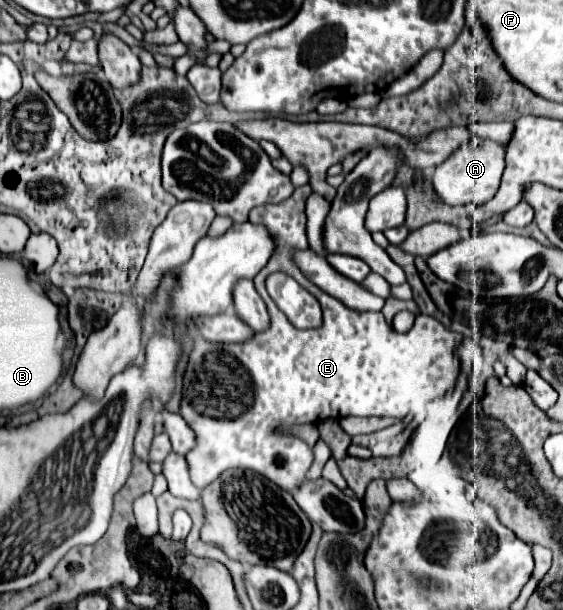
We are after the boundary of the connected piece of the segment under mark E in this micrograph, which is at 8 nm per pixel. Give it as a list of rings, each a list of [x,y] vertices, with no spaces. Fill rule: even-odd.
[[[306,184],[296,188],[286,202],[274,206],[258,206],[250,212],[250,222],[264,224],[268,234],[276,242],[276,250],[272,258],[260,270],[260,274],[254,276],[254,288],[270,310],[270,318],[272,318],[270,328],[264,330],[262,334],[256,334],[250,342],[244,344],[210,344],[202,338],[196,338],[196,346],[190,354],[190,362],[184,376],[180,414],[198,434],[198,446],[186,456],[186,460],[190,462],[190,476],[194,478],[194,484],[198,488],[206,488],[216,478],[220,478],[222,472],[226,470],[240,468],[240,470],[254,470],[256,474],[262,474],[270,482],[278,484],[282,490],[294,492],[306,482],[306,474],[314,462],[314,452],[302,440],[274,434],[276,426],[304,424],[304,422],[344,418],[344,416],[406,418],[410,412],[424,408],[430,400],[446,396],[450,390],[454,390],[454,384],[458,380],[460,360],[458,356],[454,356],[454,352],[458,344],[464,340],[464,334],[448,330],[436,318],[426,314],[416,316],[412,330],[400,334],[388,326],[382,312],[358,314],[356,310],[342,306],[342,302],[338,302],[336,298],[330,298],[326,292],[322,292],[316,284],[312,284],[302,274],[302,270],[294,262],[294,252],[306,248],[304,204],[310,194],[312,188]],[[276,270],[288,272],[290,276],[294,276],[294,280],[300,282],[300,286],[304,286],[310,294],[316,296],[324,312],[324,322],[320,328],[312,328],[312,330],[294,328],[286,318],[286,314],[282,314],[282,310],[274,304],[274,300],[268,296],[264,288],[264,280],[268,274]]]

